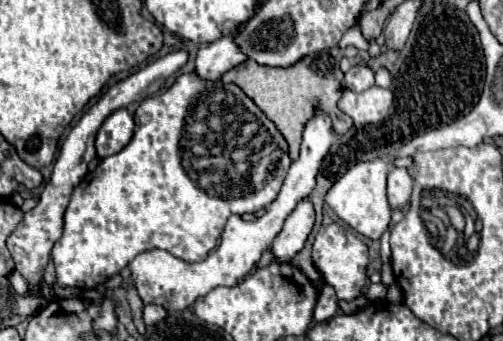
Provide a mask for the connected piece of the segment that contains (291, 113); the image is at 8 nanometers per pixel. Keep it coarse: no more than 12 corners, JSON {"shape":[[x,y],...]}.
{"shape":[[342,48],[288,68],[246,60],[232,82],[276,124],[298,158],[304,122],[320,106],[336,134],[352,128],[338,108]]}

